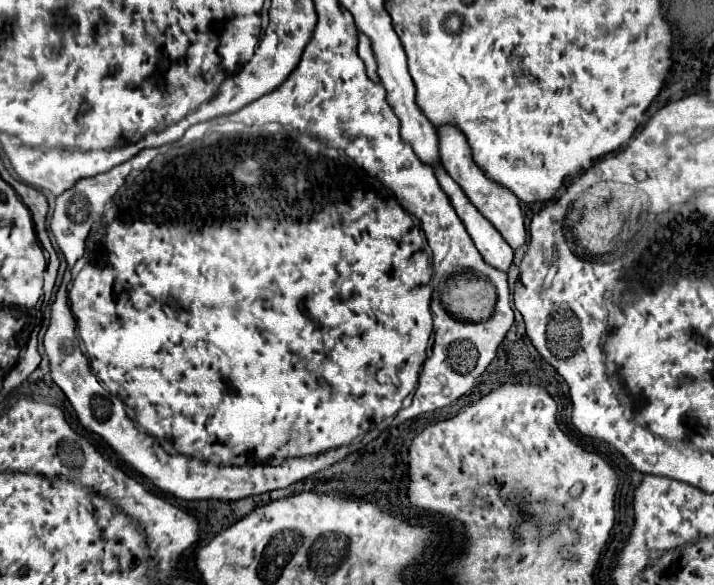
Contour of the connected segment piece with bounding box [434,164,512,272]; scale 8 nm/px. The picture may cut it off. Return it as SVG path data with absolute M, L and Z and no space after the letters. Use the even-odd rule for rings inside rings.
M436 164L434 174L438 178L438 184L442 190L448 194L456 214L464 222L470 238L474 240L478 252L484 256L484 260L498 268L498 270L508 270L512 264L512 248L506 244L506 240L498 234L498 230L476 210L476 206L468 200L464 190L448 176L448 172Z

